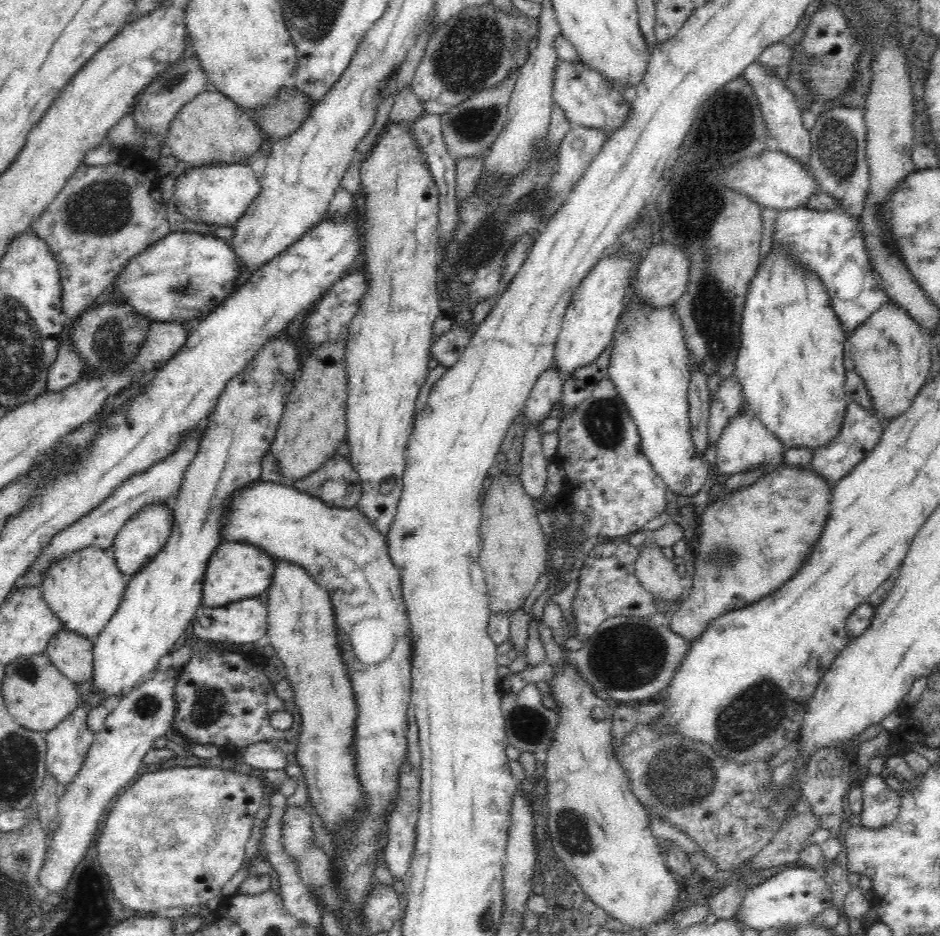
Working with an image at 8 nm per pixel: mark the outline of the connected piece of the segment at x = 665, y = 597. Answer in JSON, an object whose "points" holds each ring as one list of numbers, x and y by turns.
{"points":[[649,539,644,547,640,547,639,557,635,562,637,579,656,602,680,603,686,594,682,578,675,571,677,566,666,559,660,549,660,546]]}

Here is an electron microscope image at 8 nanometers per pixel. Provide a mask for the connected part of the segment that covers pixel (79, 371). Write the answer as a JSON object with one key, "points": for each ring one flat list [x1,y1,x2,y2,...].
{"points":[[65,327,60,335,56,362,48,370,47,393,62,392,68,386,77,384,84,372,85,364,70,341,70,328]]}

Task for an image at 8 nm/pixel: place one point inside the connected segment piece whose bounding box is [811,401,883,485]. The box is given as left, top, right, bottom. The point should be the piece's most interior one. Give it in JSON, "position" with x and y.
{"position":[861,429]}

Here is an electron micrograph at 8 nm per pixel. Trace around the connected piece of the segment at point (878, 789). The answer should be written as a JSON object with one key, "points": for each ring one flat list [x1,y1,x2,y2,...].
{"points":[[868,774,862,784,861,825,866,828,882,828,900,812,903,793,894,791,884,780,882,774]]}

